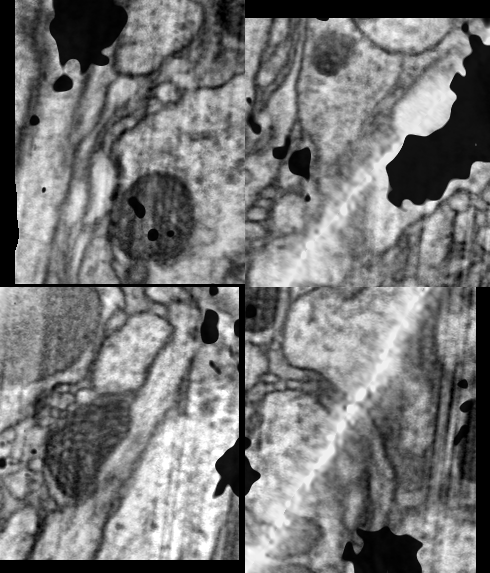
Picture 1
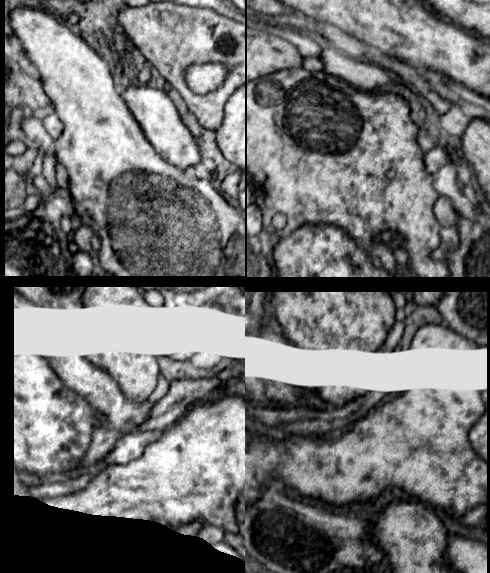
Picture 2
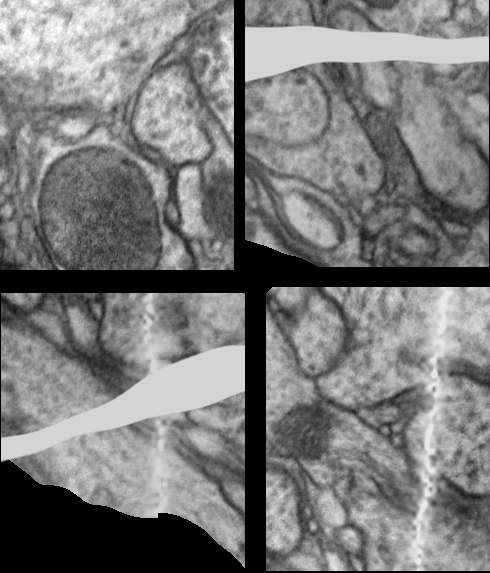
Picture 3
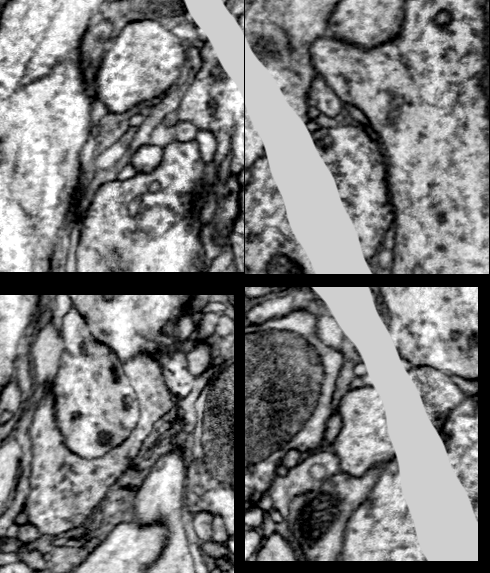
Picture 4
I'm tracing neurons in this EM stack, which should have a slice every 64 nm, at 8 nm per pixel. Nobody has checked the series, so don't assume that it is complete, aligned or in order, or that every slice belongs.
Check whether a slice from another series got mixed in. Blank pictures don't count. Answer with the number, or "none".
none

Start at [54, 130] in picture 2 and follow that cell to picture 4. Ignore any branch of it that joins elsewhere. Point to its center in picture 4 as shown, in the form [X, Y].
[203, 522]

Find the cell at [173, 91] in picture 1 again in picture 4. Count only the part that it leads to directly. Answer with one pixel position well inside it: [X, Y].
[147, 159]

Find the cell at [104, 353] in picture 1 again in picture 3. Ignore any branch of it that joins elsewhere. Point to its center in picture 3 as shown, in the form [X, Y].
[169, 112]

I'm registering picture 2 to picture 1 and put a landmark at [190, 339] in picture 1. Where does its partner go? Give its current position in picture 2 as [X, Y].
[124, 416]

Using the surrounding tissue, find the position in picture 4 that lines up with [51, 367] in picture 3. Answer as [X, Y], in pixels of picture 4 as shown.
[57, 153]

